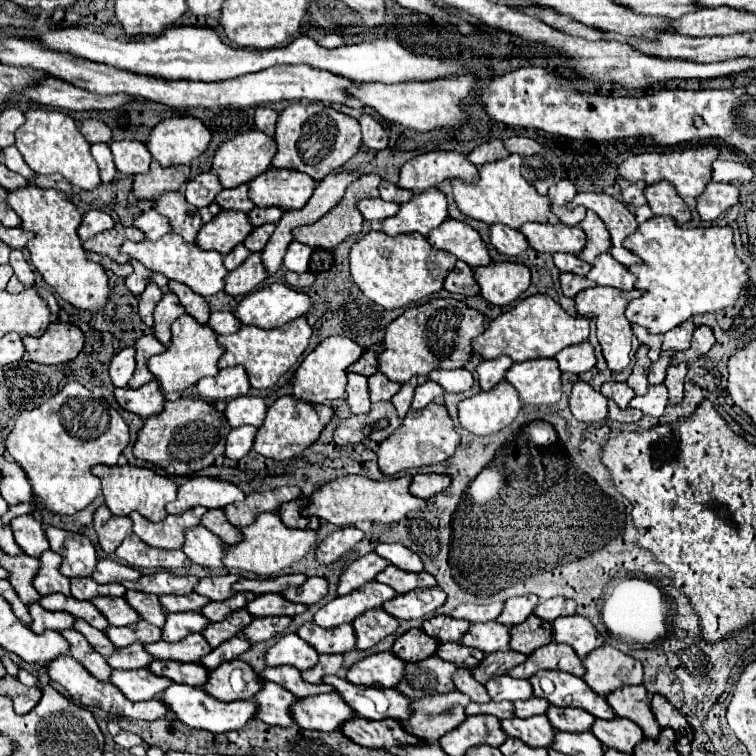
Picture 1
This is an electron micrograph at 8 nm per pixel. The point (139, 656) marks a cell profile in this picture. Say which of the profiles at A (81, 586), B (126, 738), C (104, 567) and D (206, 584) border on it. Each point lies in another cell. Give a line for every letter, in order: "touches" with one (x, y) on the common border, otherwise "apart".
A: apart
B: apart
C: apart
D: apart

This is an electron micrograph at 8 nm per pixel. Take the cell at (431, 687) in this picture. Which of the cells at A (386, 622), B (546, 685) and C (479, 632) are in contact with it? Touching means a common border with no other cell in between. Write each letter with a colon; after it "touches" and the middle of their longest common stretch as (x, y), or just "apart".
A: apart
B: apart
C: apart

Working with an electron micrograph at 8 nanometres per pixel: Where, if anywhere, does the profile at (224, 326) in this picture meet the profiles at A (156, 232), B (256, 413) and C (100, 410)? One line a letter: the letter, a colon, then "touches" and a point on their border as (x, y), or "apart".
A: apart
B: apart
C: apart

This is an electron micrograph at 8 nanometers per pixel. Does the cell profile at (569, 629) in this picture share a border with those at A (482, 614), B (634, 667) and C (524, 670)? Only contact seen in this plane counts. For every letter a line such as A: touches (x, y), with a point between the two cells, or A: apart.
A: apart
B: touches (593, 650)
C: touches (569, 646)

